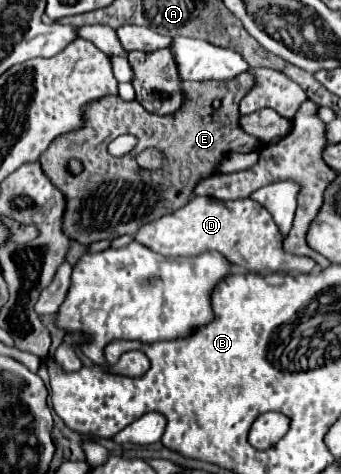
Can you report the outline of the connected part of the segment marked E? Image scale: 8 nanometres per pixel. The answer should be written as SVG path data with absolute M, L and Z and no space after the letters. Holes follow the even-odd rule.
M241 73L231 81L181 81L183 105L169 115L153 115L137 101L123 101L119 95L91 101L91 105L83 111L83 125L71 133L63 133L63 137L57 137L39 159L41 169L67 201L63 213L63 233L81 245L133 235L141 225L183 207L193 195L197 181L213 175L215 165L225 153L255 151L255 137L245 135L239 127L239 101L251 85L253 79L249 73ZM213 99L221 99L219 109L211 107ZM121 133L131 133L139 139L135 155L121 159L109 155L107 145ZM149 147L163 153L163 167L159 171L137 173L135 157ZM71 157L79 159L85 165L85 171L71 175L67 171L67 161Z

